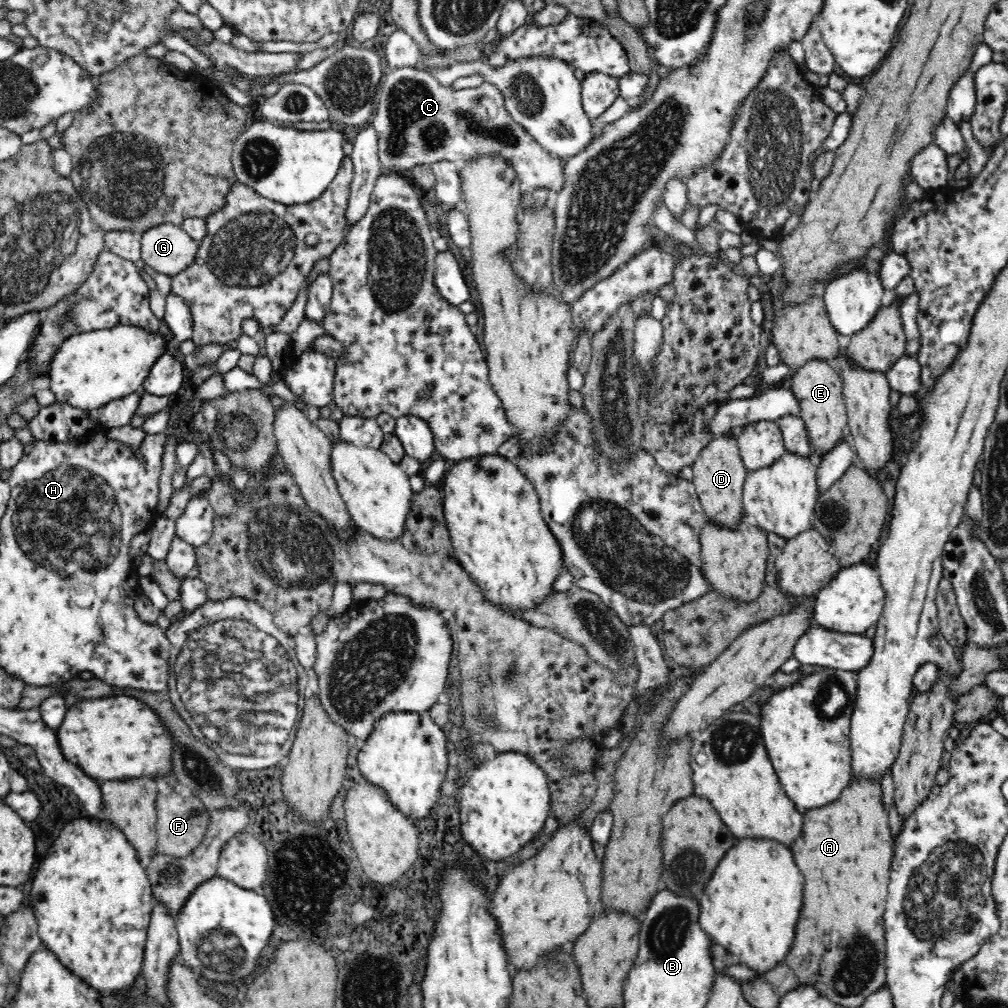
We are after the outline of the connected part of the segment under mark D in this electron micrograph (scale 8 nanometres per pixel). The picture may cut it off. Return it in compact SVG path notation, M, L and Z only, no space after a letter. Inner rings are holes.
M732 435L714 437L703 449L692 464L693 484L708 521L725 528L736 528L742 518L744 480L748 470L740 457L737 440Z

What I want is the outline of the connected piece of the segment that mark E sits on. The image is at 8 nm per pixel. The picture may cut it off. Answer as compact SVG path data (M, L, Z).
M810 359L803 365L796 367L792 373L791 389L796 399L800 401L800 416L808 429L808 437L812 441L815 461L822 458L834 444L841 442L841 438L848 429L847 410L842 394L842 379L838 371L834 370L826 359Z

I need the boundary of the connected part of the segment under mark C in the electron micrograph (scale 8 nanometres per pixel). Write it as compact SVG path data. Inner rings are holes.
M414 67L393 68L389 73L382 76L380 90L377 90L377 110L370 124L378 131L379 147L377 155L380 165L380 172L378 172L379 177L384 176L384 174L394 174L394 172L396 174L409 175L413 168L422 166L422 164L431 165L434 164L434 162L440 162L440 160L461 163L480 153L490 152L498 153L502 155L508 163L512 163L512 167L516 169L516 173L518 173L518 177L520 177L520 182L522 182L524 188L543 188L544 190L550 190L552 195L555 195L564 188L564 182L566 182L566 175L564 175L565 165L560 161L560 157L556 157L547 150L544 150L529 134L524 132L524 129L520 127L520 125L512 120L512 117L510 117L506 109L504 109L504 99L501 97L499 90L496 90L496 88L487 82L483 82L474 88L450 90L449 86L440 86L440 83L430 73L416 70Z

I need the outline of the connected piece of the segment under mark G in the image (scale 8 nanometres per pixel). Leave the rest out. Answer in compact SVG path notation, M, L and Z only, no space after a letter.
M162 223L142 233L141 260L149 270L173 277L186 270L195 262L199 243L195 241L181 226L174 223Z

